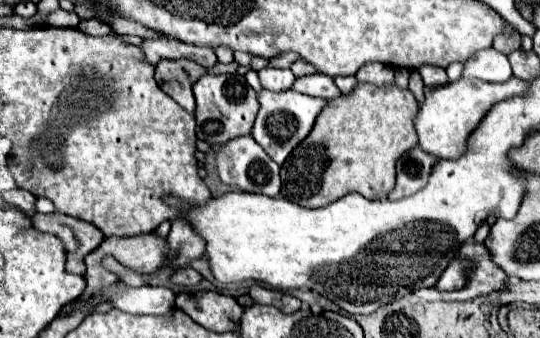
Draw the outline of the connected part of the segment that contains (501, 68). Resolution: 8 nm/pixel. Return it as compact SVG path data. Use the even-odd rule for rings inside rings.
M482 49L464 63L462 77L488 83L506 83L512 77L512 69L504 53L496 49Z

